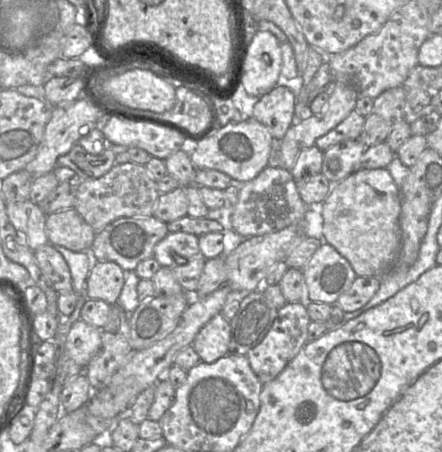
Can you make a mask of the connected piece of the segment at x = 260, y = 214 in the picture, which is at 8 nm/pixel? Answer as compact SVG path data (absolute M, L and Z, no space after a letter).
M268 165L252 180L239 184L238 201L232 208L232 228L244 238L276 232L300 225L306 207L290 170Z

